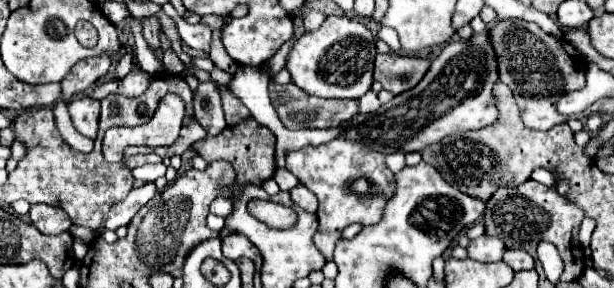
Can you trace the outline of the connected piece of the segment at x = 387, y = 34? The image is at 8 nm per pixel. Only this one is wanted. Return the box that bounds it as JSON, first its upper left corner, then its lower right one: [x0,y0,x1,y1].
[377,26,401,52]

